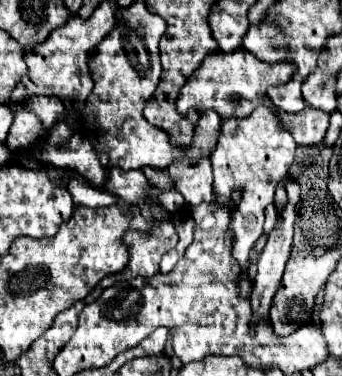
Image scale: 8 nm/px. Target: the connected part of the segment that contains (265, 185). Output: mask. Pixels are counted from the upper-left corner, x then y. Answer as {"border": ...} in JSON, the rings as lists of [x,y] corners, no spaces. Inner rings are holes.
{"border":[[[257,107],[253,115],[247,119],[225,119],[221,123],[221,135],[217,139],[217,149],[211,155],[213,165],[213,197],[217,203],[225,205],[231,211],[231,241],[233,241],[233,257],[243,267],[243,275],[239,279],[241,297],[251,295],[253,279],[245,271],[249,265],[249,251],[253,243],[263,233],[265,207],[273,203],[275,187],[283,175],[289,173],[289,167],[295,159],[297,143],[291,133],[285,131],[279,119],[273,115],[269,107]],[[233,193],[239,193],[239,201],[233,201]]]}

